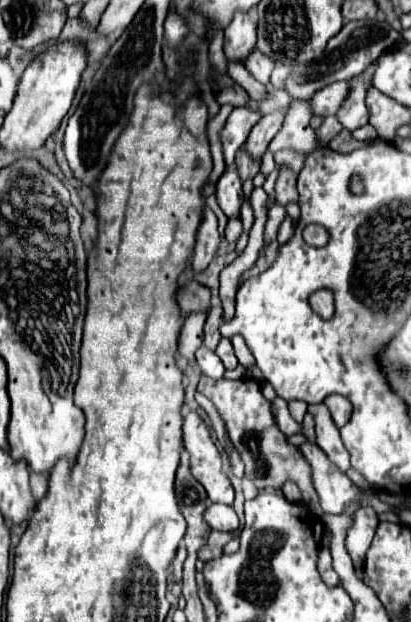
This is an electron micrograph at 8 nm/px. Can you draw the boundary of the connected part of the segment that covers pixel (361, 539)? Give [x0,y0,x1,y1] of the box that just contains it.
[347,507,379,567]

